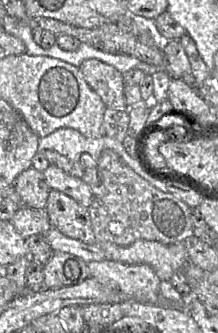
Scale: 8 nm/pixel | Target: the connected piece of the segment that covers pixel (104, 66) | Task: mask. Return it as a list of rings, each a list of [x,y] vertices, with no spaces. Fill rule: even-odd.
[[[87,59],[78,67],[107,107],[126,107],[124,77],[114,66],[99,59]]]

